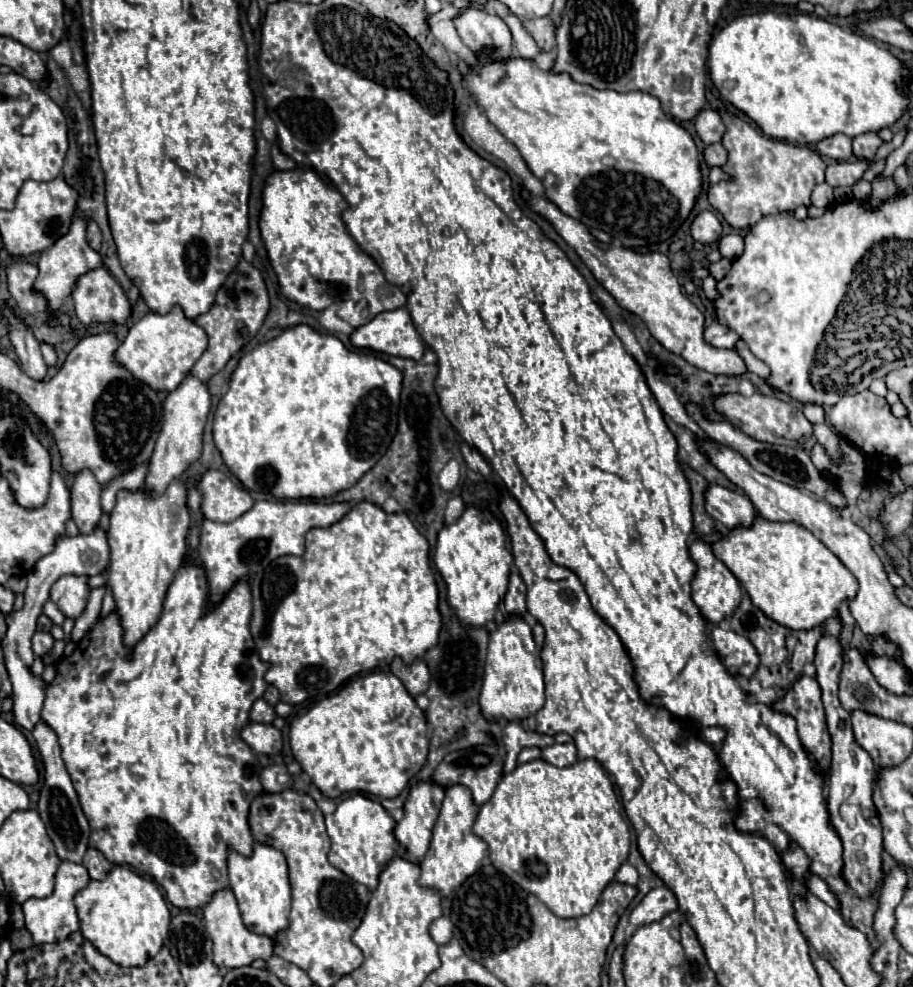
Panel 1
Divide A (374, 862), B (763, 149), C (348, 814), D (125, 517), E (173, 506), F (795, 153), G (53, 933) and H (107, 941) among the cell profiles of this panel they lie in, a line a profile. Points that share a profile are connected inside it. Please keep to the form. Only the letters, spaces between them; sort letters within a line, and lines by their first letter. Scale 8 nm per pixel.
A C
B F
D E
G
H

